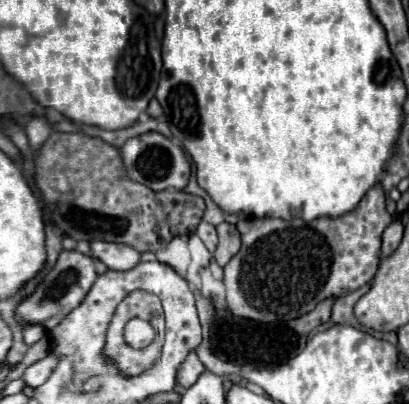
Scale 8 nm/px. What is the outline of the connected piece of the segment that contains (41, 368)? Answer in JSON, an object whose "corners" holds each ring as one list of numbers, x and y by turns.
{"corners":[[48,354,46,358,34,362,26,372,24,372,24,380,28,386,38,388,40,384,44,384,44,380,48,380,48,376,52,374,52,368,56,368,56,356]]}

